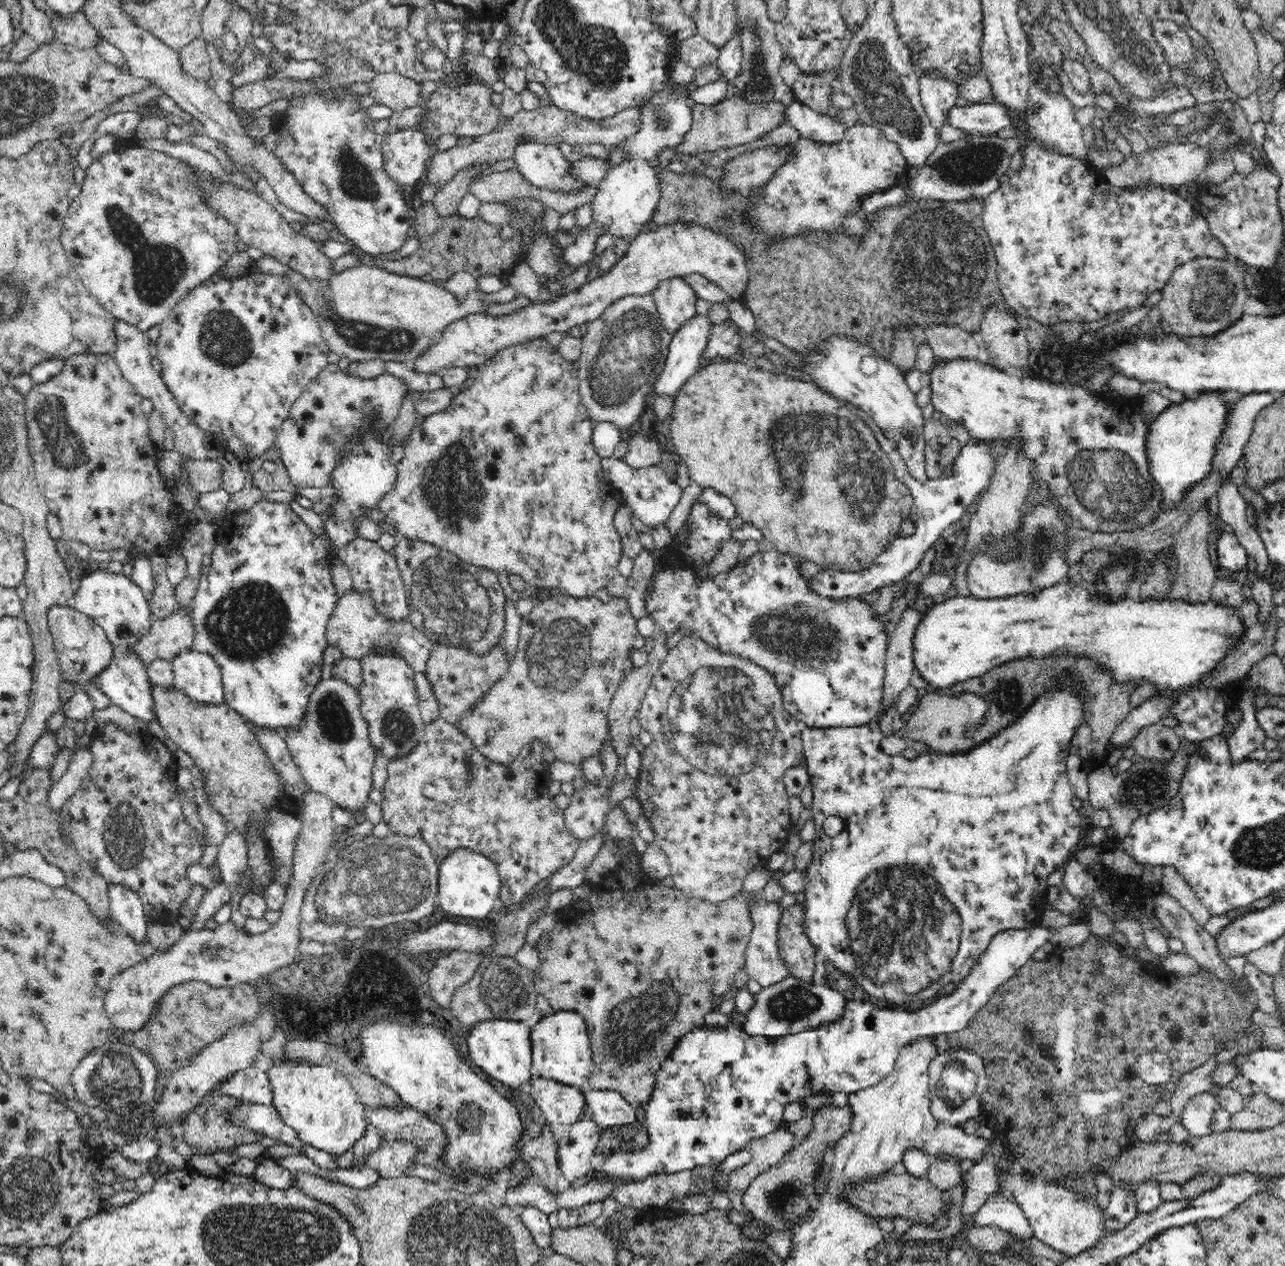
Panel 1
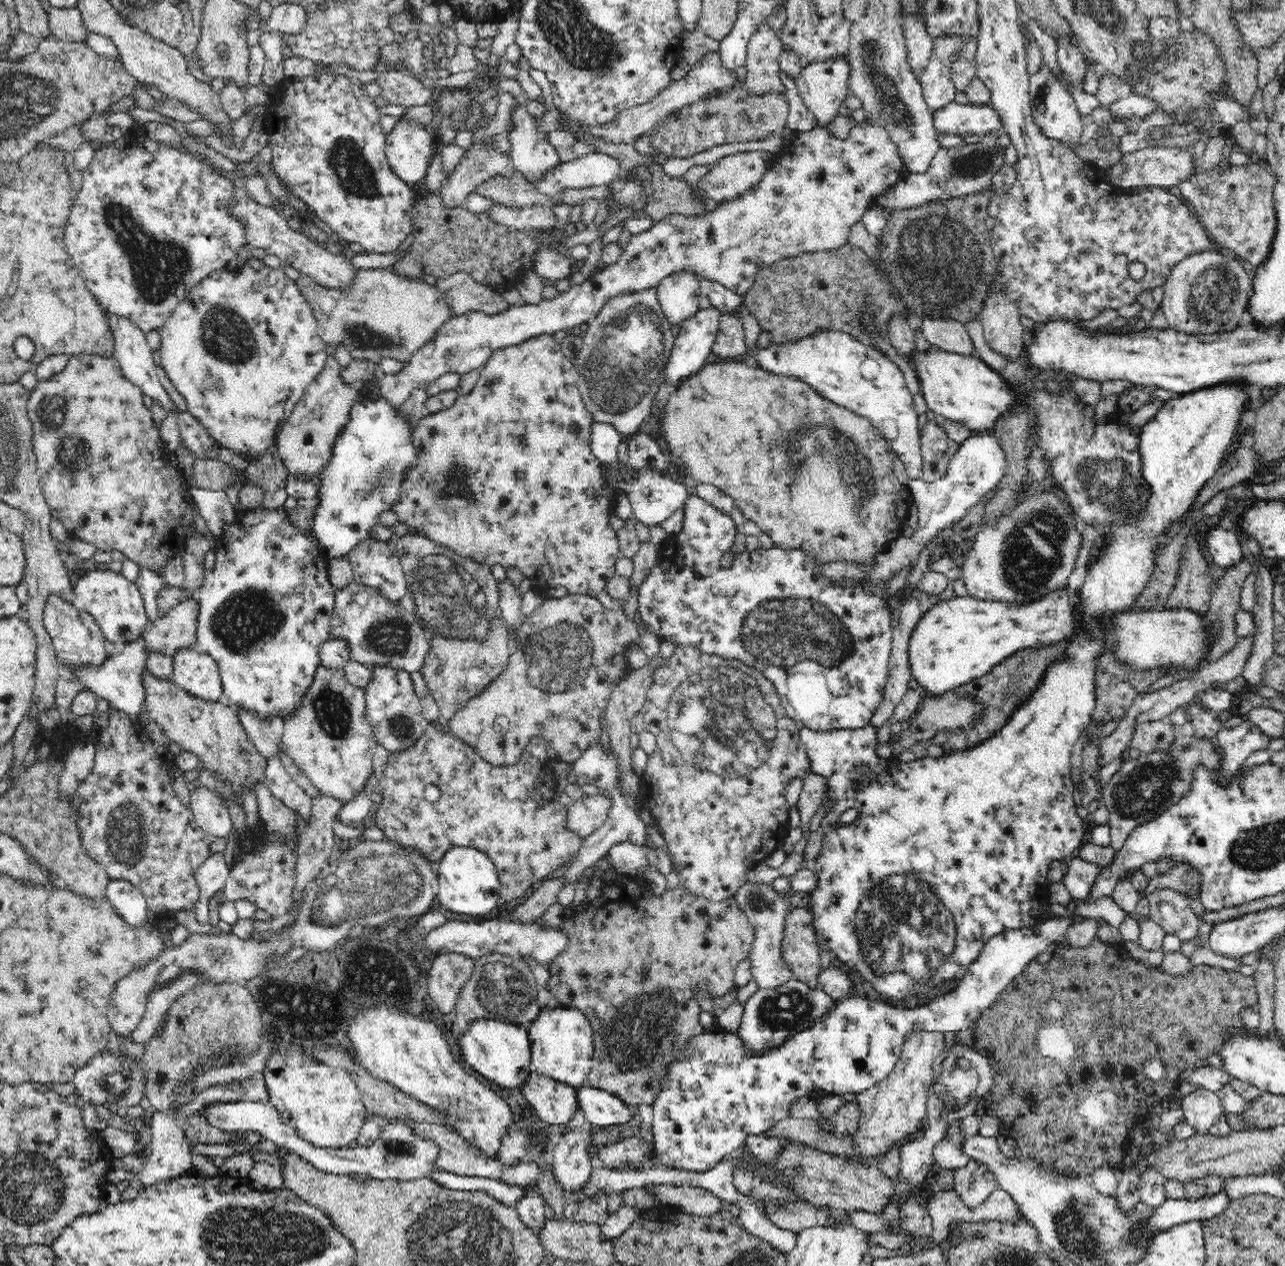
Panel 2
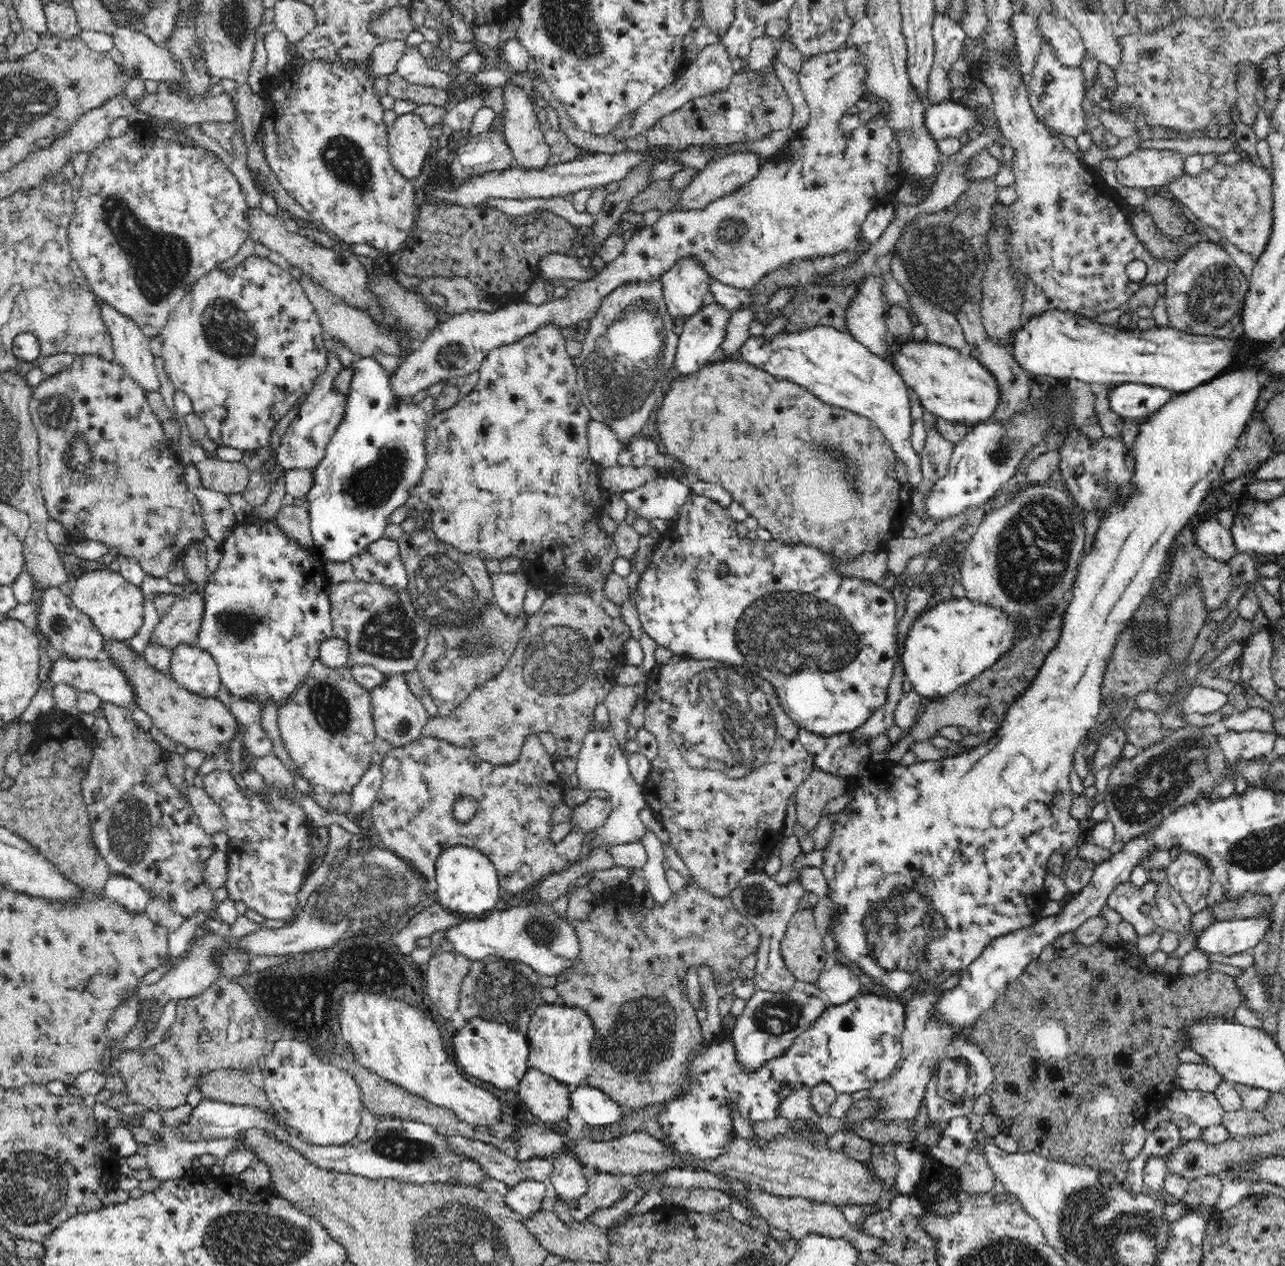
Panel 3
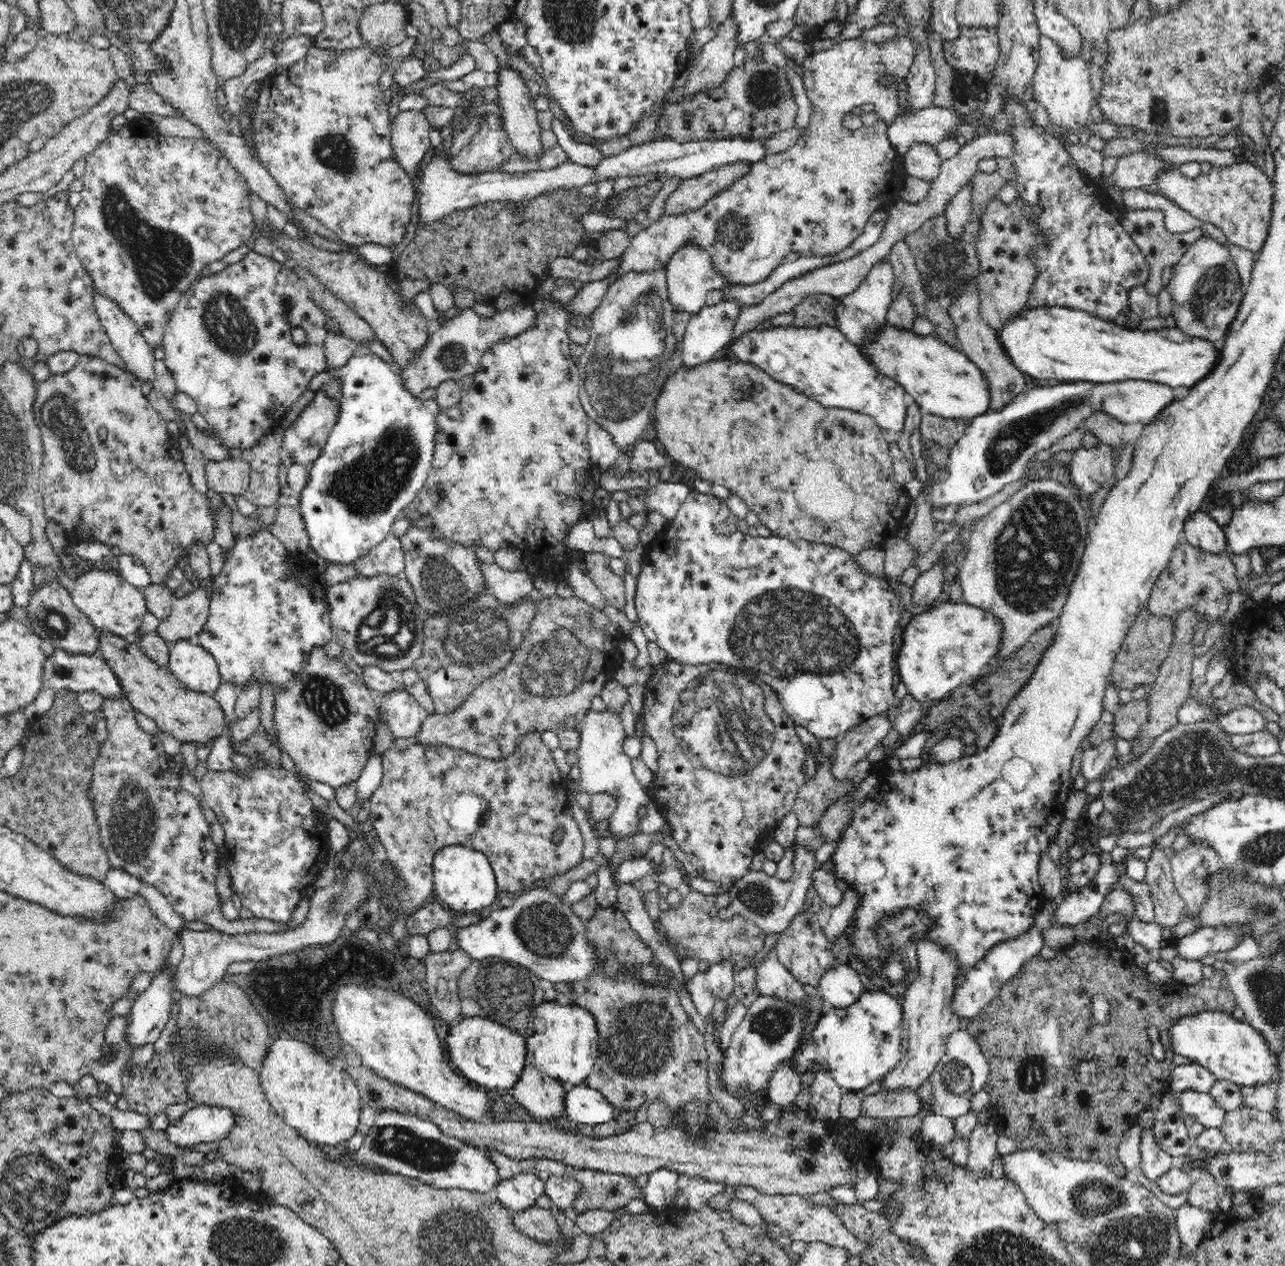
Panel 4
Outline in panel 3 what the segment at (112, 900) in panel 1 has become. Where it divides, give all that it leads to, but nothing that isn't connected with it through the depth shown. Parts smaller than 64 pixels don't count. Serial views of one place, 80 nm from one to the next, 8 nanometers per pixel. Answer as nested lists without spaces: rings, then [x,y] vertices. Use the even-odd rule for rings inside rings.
[[[111,876],[106,883],[104,896],[116,902],[134,917],[145,914],[148,895],[140,885],[128,877]]]

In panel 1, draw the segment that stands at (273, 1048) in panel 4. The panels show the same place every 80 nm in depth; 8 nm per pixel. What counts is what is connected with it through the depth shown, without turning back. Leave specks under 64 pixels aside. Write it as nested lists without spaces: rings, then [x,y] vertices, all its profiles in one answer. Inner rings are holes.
[[[278,1064],[268,1074],[273,1088],[272,1107],[296,1132],[303,1145],[337,1158],[366,1136],[368,1106],[362,1104],[352,1085],[338,1070],[333,1067]]]

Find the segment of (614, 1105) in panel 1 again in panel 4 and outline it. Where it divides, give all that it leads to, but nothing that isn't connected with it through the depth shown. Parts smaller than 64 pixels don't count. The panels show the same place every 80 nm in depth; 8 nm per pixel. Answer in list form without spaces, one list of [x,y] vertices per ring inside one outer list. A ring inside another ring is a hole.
[[[585,1084],[568,1088],[564,1099],[565,1116],[568,1121],[590,1124],[607,1130],[613,1125],[612,1106],[600,1090]]]

